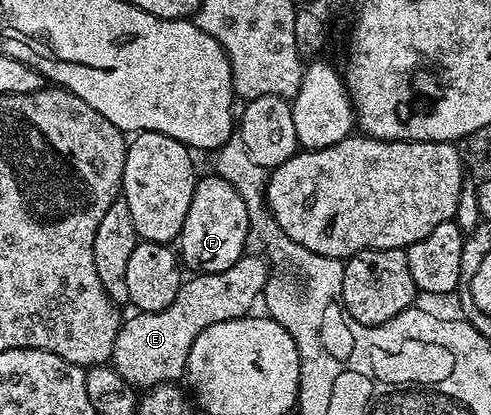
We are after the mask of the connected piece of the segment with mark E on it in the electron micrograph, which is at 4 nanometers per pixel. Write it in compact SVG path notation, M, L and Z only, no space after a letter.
M243 254L232 267L221 273L195 273L190 276L192 279L184 278L179 284L177 297L173 297L165 309L141 311L132 314L132 319L124 318L113 345L110 366L136 389L182 380L189 351L198 334L218 322L250 316L253 311L251 306L260 302L269 266L265 260L251 254Z

